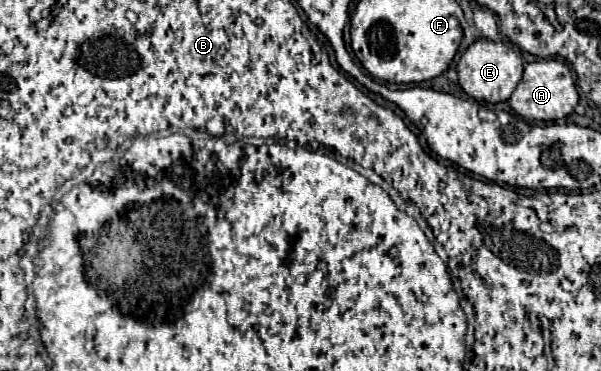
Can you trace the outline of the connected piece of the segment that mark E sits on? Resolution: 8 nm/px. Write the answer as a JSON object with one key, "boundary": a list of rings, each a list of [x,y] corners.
{"boundary":[[[477,39],[461,55],[457,63],[457,73],[459,73],[459,85],[469,97],[477,101],[487,101],[487,103],[501,103],[501,101],[507,101],[515,91],[523,75],[523,59],[513,47],[505,45],[503,41]]]}

